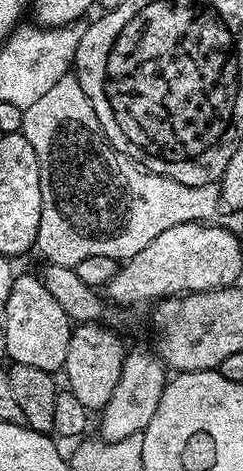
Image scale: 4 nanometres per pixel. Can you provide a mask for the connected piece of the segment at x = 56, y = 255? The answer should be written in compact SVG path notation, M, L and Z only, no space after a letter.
M66 73L36 104L23 109L20 131L36 148L40 160L40 232L37 253L42 253L47 263L73 264L88 260L88 256L112 256L125 260L136 256L140 248L145 248L160 232L176 228L185 222L206 222L220 210L220 190L217 185L189 186L171 178L143 170L137 162L121 154L109 142L92 112L88 96L80 88L77 77Z

